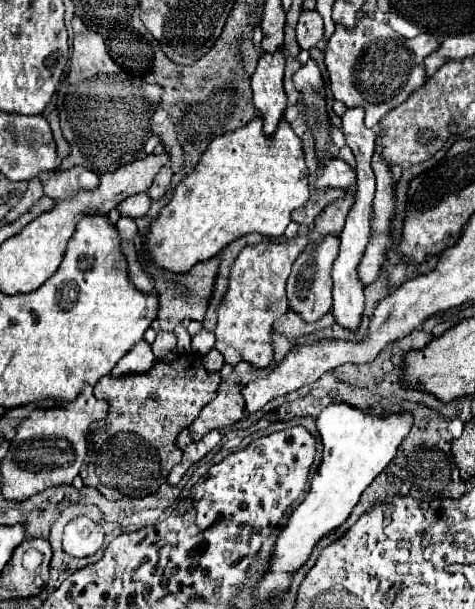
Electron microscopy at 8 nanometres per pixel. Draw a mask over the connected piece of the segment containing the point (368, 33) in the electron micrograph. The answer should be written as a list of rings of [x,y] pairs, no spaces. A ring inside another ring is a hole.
[[[369,16],[357,20],[355,28],[337,24],[325,48],[331,92],[335,100],[343,102],[347,108],[361,106],[365,110],[365,126],[375,128],[391,108],[405,102],[411,92],[425,84],[423,60],[437,46],[439,42],[431,38],[431,34],[403,38],[387,22],[377,22]]]

